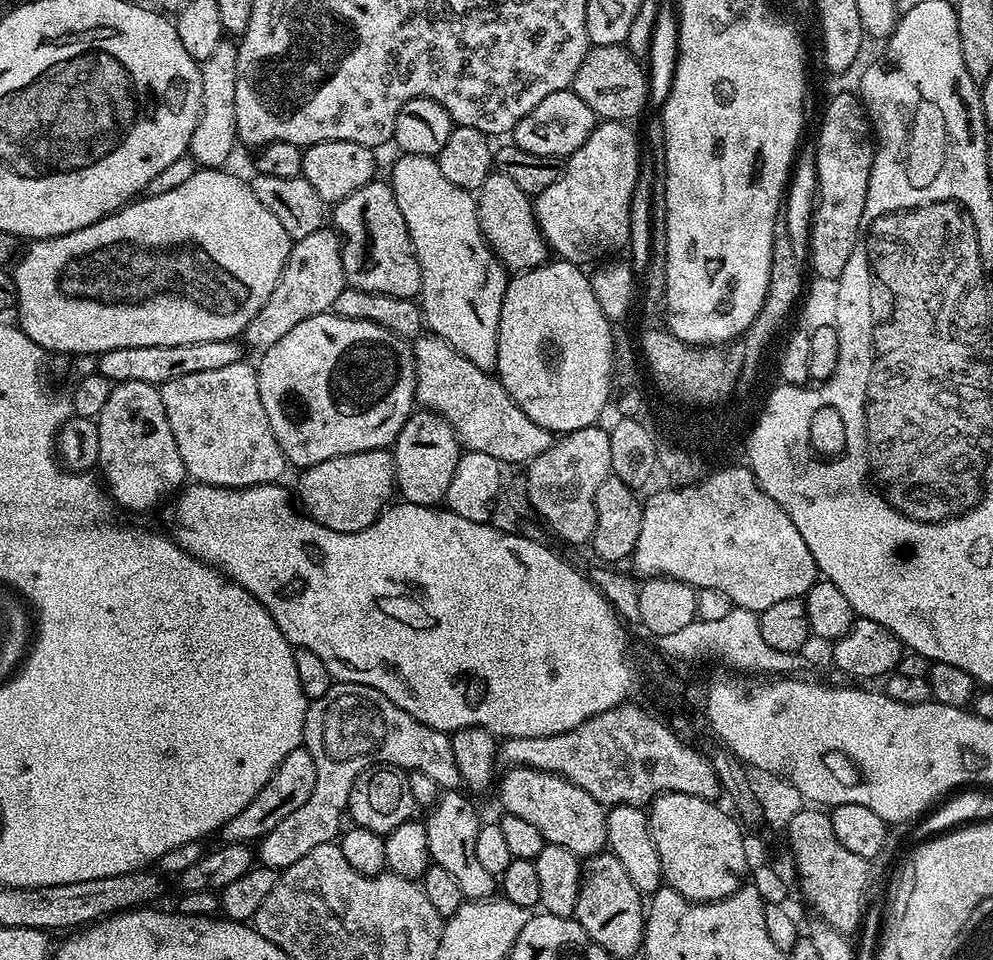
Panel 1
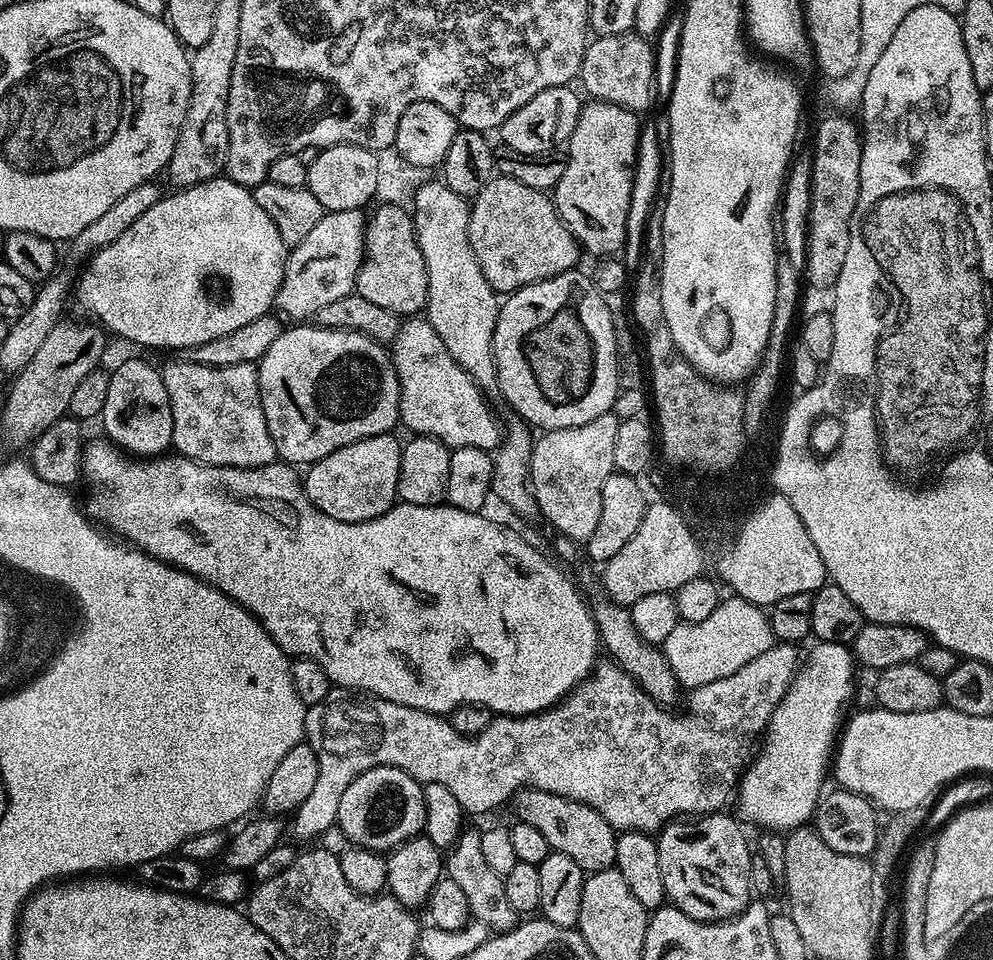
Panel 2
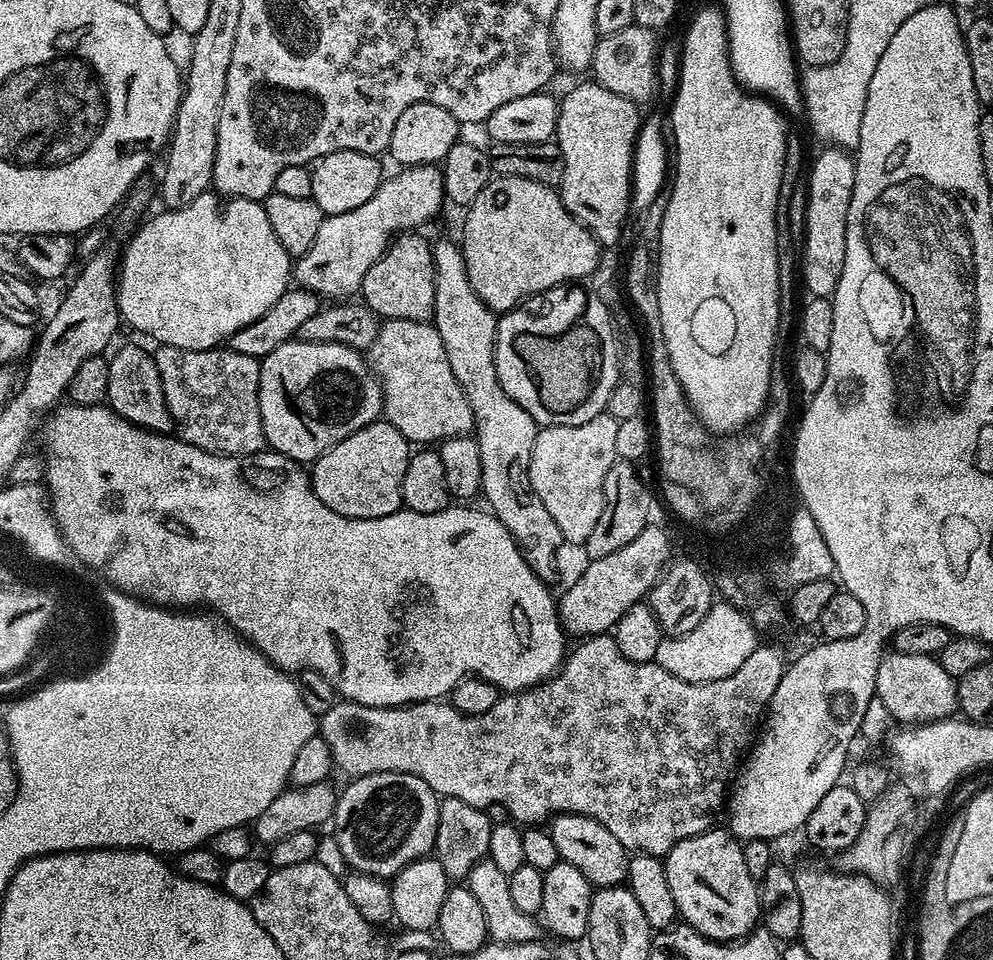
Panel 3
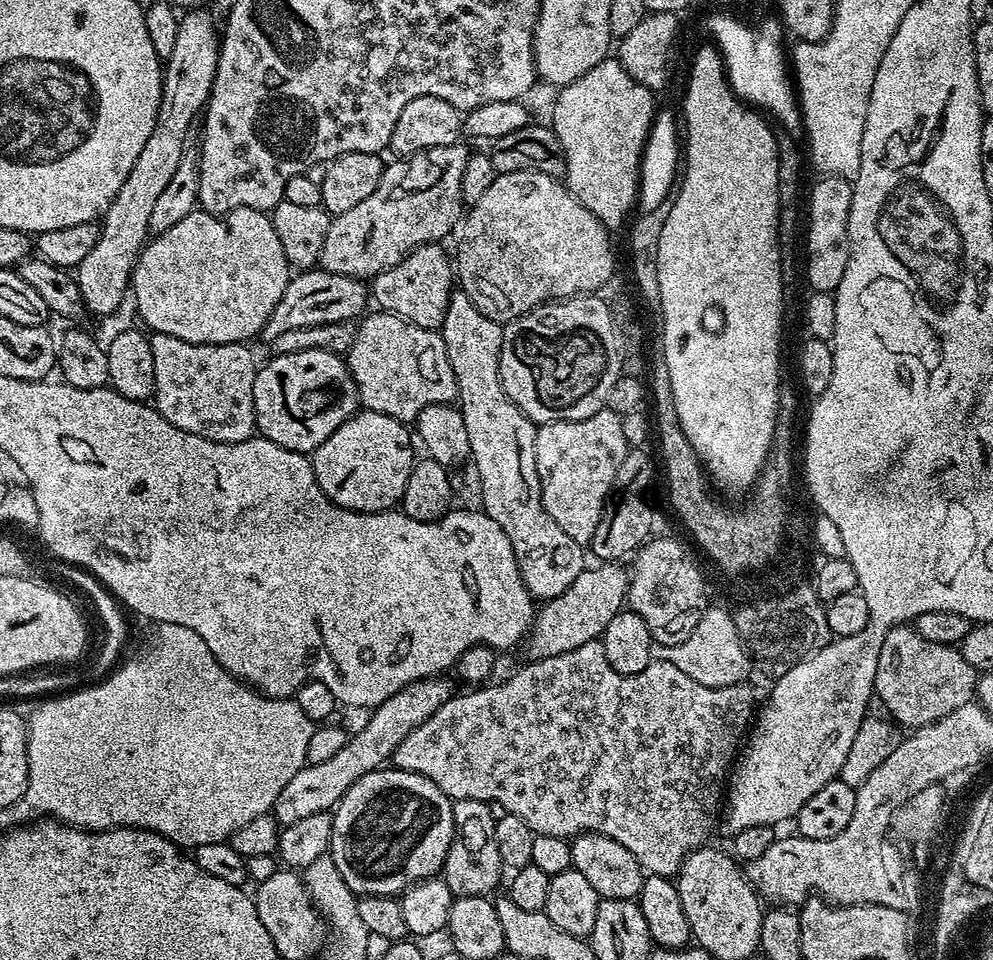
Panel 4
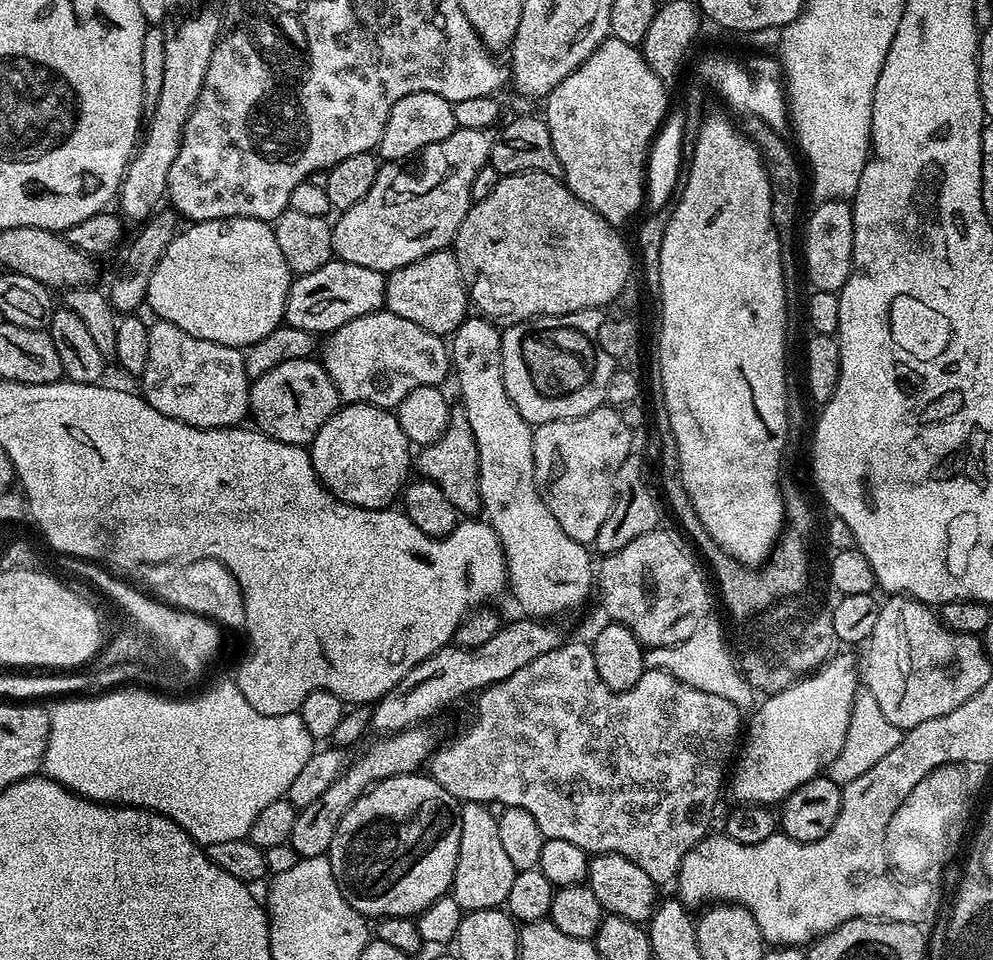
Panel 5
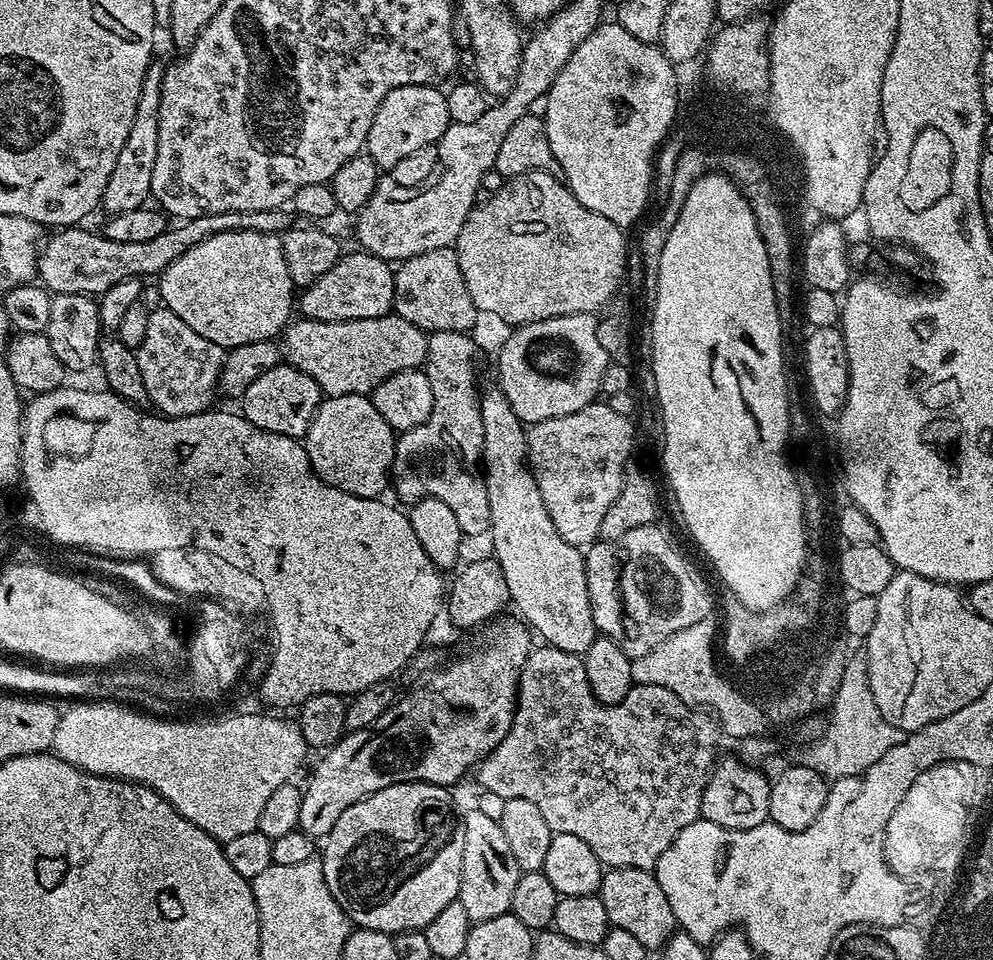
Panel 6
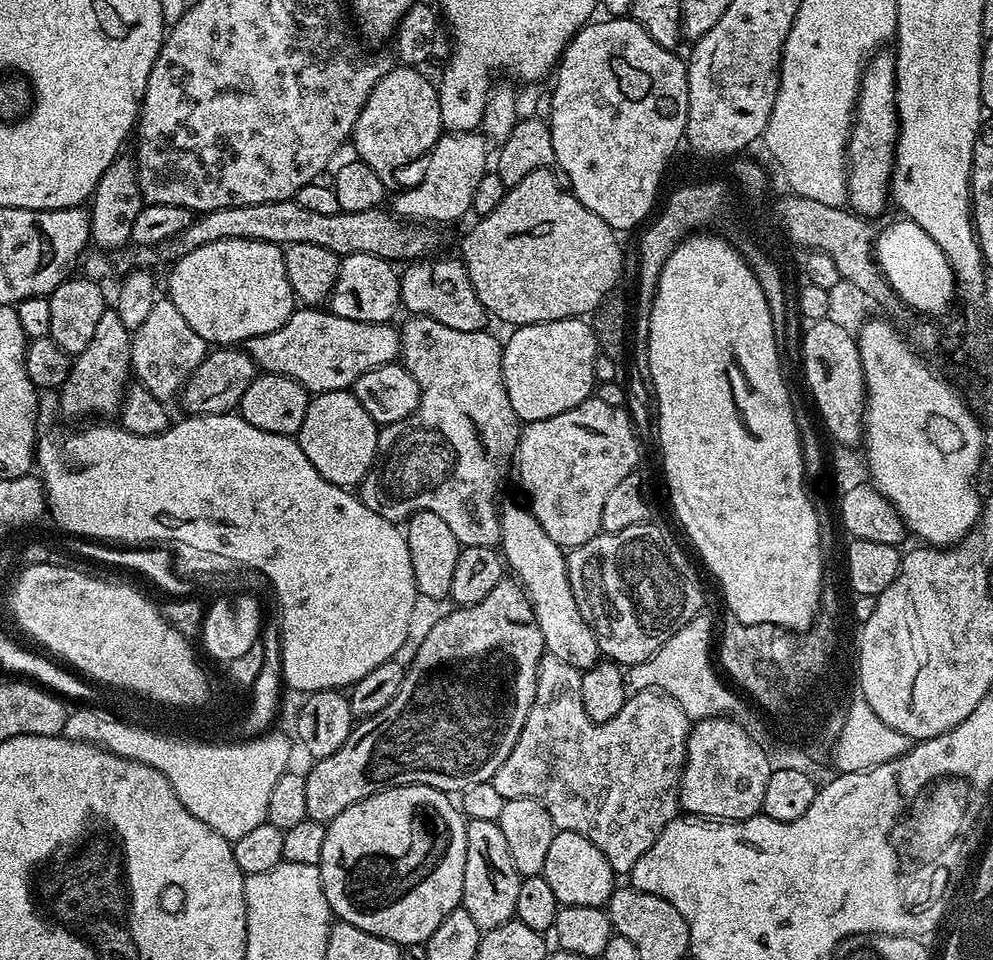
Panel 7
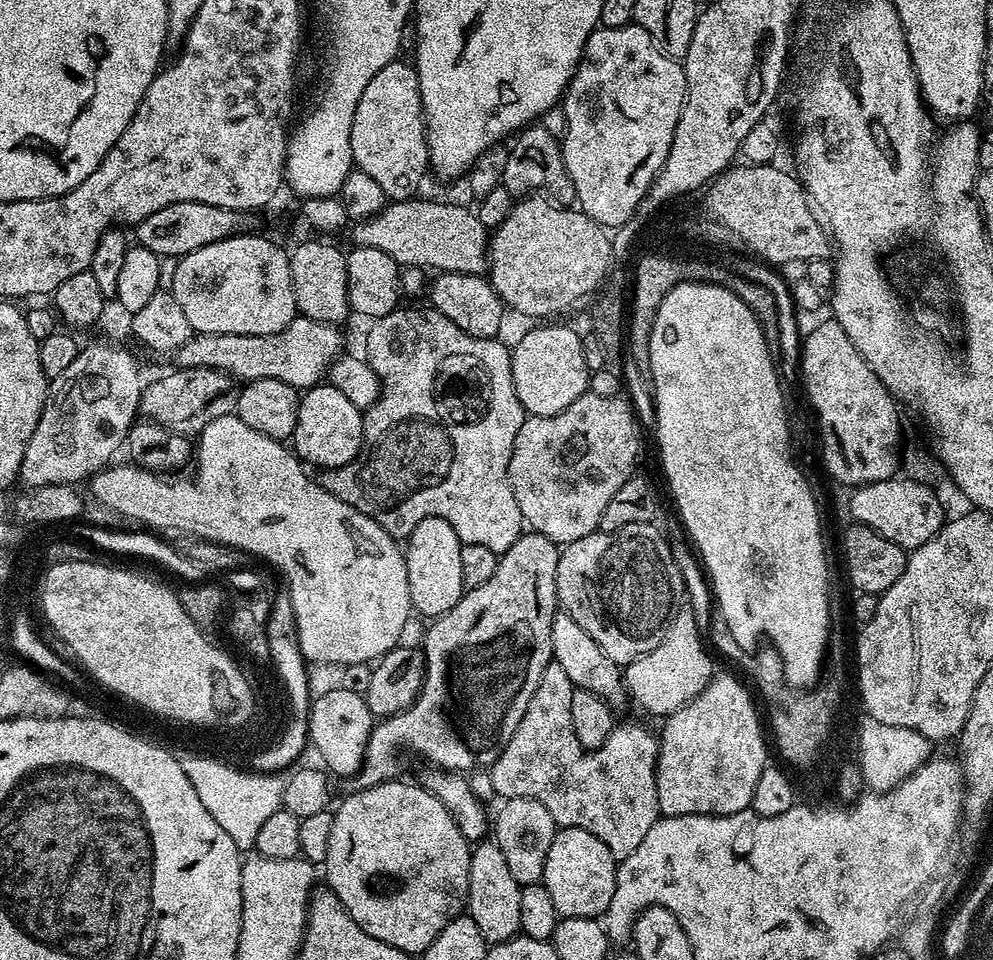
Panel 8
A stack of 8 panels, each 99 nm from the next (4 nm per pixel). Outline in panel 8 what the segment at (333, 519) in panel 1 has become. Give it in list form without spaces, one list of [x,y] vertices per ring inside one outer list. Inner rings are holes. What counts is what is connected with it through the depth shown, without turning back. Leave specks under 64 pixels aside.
[[[321,382],[301,395],[298,422],[292,431],[290,444],[305,465],[319,470],[346,466],[360,453],[363,441],[364,412],[354,406],[354,402],[350,402],[342,390],[333,384]]]

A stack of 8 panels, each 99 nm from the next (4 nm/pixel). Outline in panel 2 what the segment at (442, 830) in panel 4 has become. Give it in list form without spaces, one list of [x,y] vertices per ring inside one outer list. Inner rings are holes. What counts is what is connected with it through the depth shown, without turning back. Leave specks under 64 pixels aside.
[[[371,768],[366,770],[342,794],[336,824],[346,834],[349,845],[371,852],[387,854],[393,848],[421,835],[424,831],[426,806],[424,789],[400,768]]]

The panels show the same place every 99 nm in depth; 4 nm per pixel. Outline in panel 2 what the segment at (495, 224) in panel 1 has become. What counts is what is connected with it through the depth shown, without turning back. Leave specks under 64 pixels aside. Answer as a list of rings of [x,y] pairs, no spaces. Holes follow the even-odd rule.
[[[493,175],[486,186],[470,204],[468,213],[468,233],[470,246],[474,250],[474,258],[478,258],[478,266],[482,266],[482,274],[486,274],[486,282],[498,294],[517,292],[522,286],[532,284],[535,280],[545,280],[563,272],[571,272],[582,257],[582,249],[578,241],[572,237],[570,230],[556,213],[553,197],[546,192],[539,192],[530,186],[522,186],[509,176]]]

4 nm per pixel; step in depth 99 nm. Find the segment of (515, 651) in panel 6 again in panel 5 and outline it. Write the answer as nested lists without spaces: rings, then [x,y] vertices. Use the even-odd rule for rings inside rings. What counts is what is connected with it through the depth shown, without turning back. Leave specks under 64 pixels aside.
[[[428,726],[406,728],[402,732],[393,732],[383,738],[376,738],[376,741],[365,752],[357,754],[356,761],[353,764],[351,761],[333,784],[326,786],[324,794],[314,798],[314,802],[310,802],[310,806],[297,811],[294,830],[290,830],[290,838],[288,839],[292,849],[301,858],[325,855],[334,834],[338,830],[338,822],[341,816],[359,796],[363,796],[378,780],[419,773],[423,769],[420,767],[423,764],[425,767],[429,763],[437,744],[438,740],[432,737],[432,732],[428,729]]]

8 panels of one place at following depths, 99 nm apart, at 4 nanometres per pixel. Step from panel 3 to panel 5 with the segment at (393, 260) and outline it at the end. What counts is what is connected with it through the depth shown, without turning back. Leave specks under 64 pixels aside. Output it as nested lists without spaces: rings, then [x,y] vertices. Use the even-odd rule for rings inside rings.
[[[455,251],[431,252],[387,273],[384,303],[387,311],[398,314],[398,318],[406,318],[414,322],[414,326],[422,326],[422,330],[435,336],[451,337],[470,312],[468,290],[464,286],[462,270],[458,270]]]

